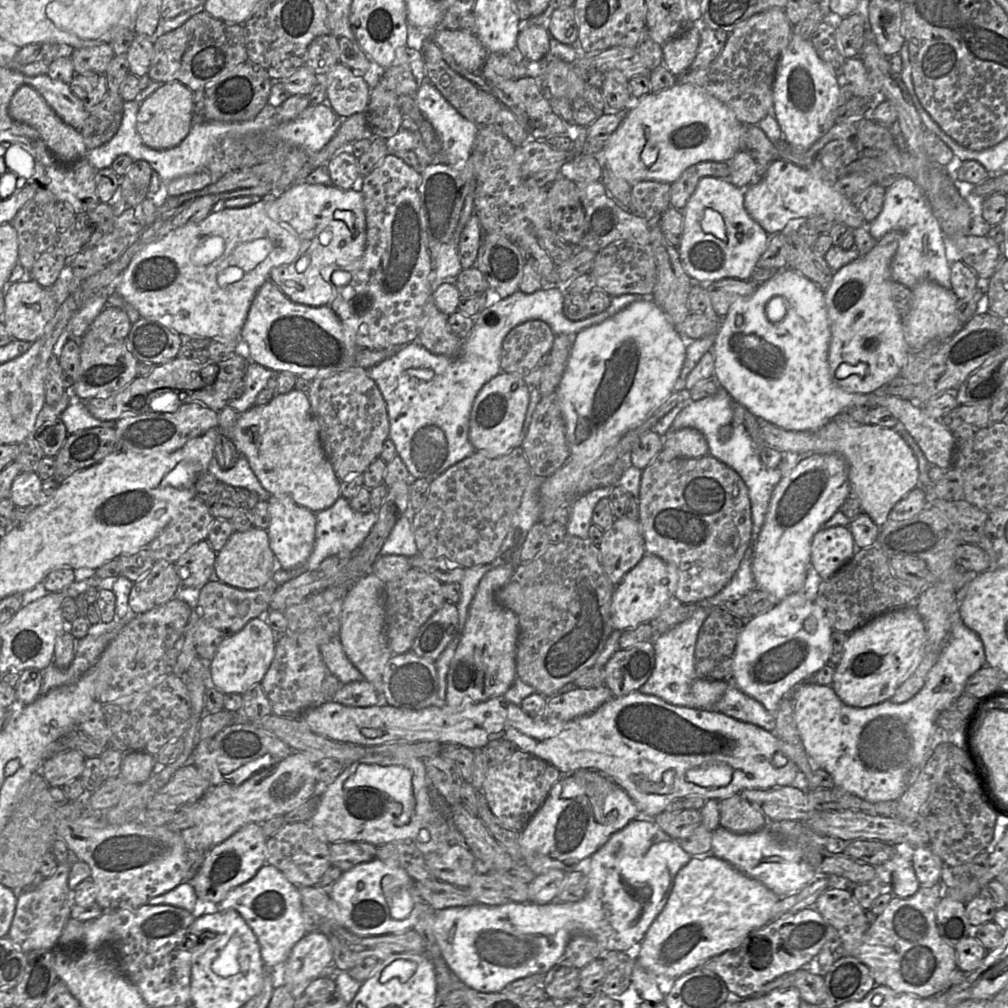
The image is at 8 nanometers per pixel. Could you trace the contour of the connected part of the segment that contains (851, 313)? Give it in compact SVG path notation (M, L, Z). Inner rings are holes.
M890 231L880 238L873 249L846 264L833 274L830 286L825 290L831 339L828 365L831 380L850 393L871 393L898 376L910 352L904 337L903 320L899 316L891 294L891 263L901 235Z

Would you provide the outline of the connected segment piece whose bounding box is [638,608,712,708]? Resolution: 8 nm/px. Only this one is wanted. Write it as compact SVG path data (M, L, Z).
M697 608L693 615L653 640L655 666L648 680L638 689L646 695L657 696L675 706L697 708L691 692L693 681L698 678L695 669L695 646L699 630L712 608Z

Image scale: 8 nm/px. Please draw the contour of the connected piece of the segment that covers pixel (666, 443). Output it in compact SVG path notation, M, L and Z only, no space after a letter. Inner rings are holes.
M672 429L662 437L663 449L672 451L676 456L686 458L700 458L708 455L709 449L704 435L693 429Z

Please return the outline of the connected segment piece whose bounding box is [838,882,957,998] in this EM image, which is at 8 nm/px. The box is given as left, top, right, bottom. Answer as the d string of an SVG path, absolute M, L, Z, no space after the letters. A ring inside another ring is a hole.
M939 882L931 887L921 887L911 897L892 897L887 907L865 932L860 944L853 950L843 950L840 956L854 956L870 970L878 985L913 997L929 998L943 992L951 973L957 968L955 949L940 936L936 926L936 907L943 896L943 885Z

